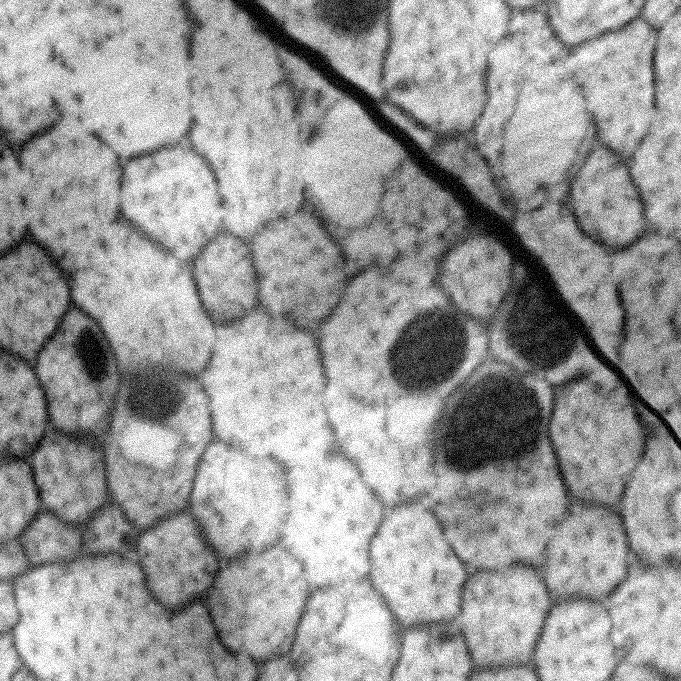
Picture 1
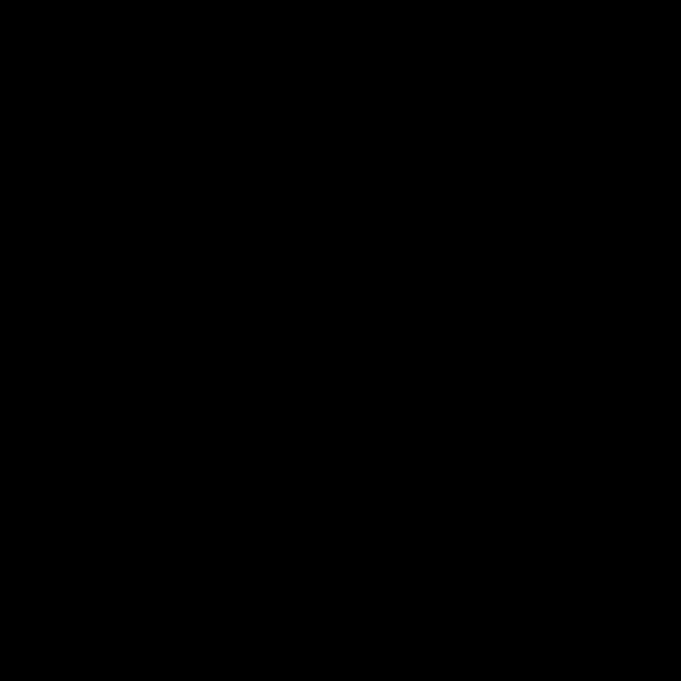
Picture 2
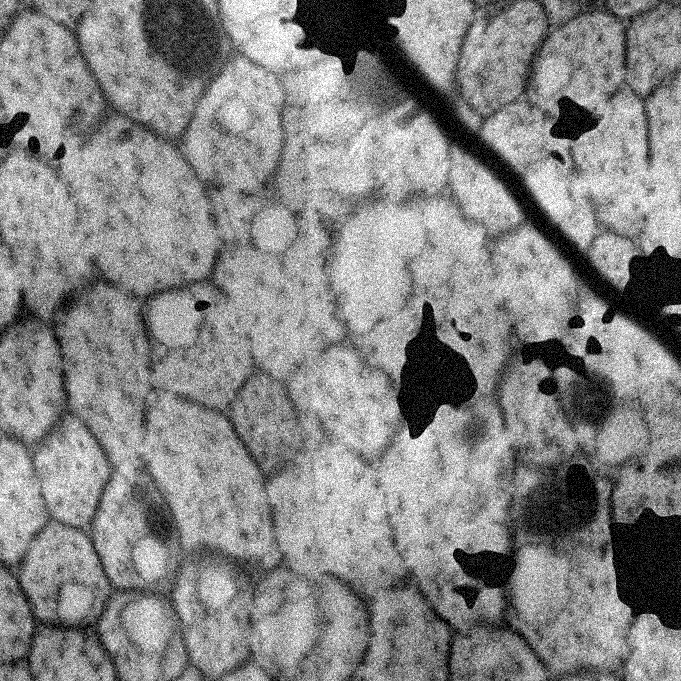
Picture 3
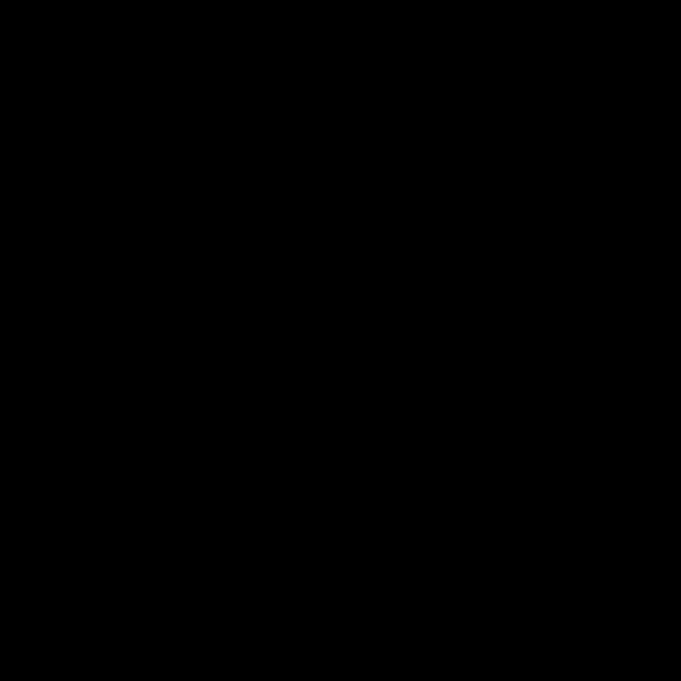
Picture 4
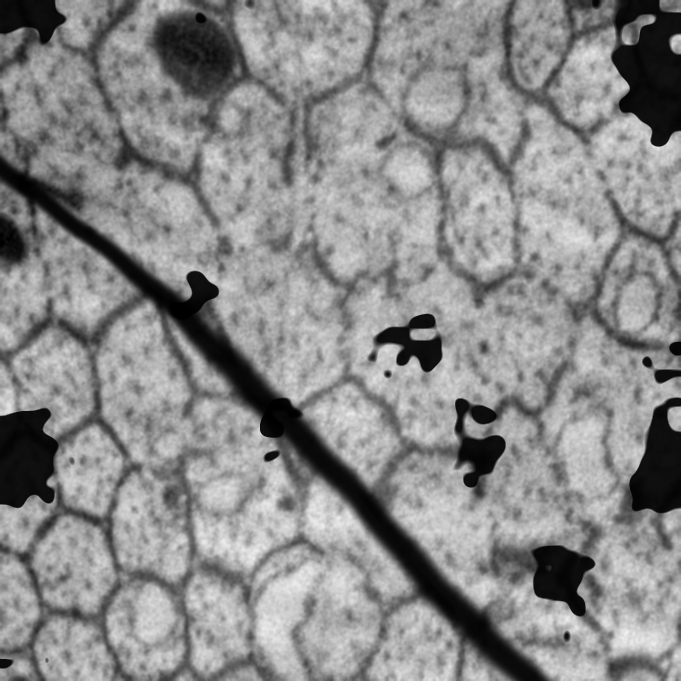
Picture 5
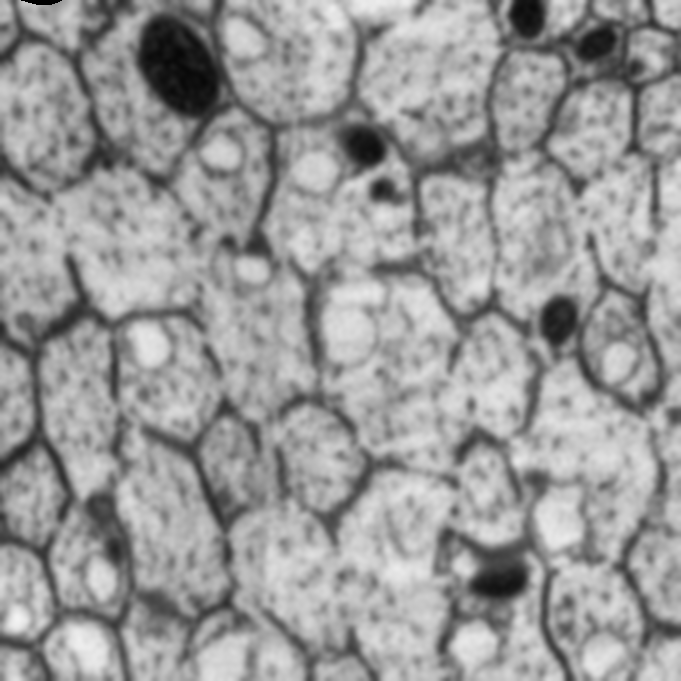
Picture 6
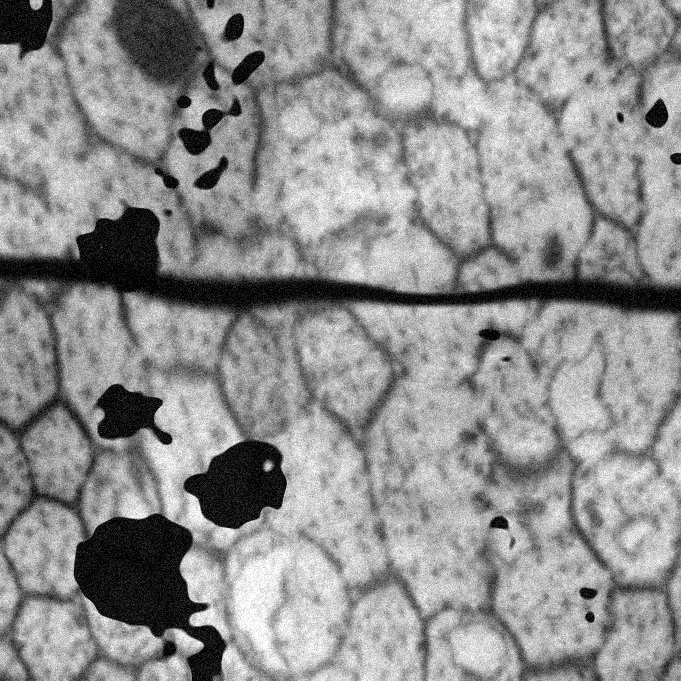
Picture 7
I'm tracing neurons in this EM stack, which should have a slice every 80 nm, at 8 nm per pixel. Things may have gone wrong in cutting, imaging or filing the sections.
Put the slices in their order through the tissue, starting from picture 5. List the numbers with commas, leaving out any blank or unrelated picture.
5, 7, 6, 3, 1

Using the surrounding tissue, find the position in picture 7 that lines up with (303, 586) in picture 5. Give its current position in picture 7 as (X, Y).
(275, 576)

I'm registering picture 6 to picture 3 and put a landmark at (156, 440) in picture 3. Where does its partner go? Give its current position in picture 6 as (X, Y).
(115, 459)

